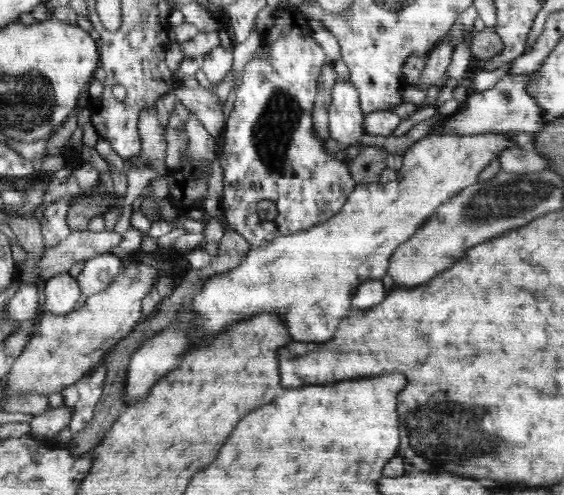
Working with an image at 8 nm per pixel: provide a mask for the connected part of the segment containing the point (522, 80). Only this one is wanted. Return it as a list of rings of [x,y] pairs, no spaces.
[[[532,72],[520,74],[520,76],[502,77],[492,89],[481,93],[469,94],[467,99],[450,118],[446,118],[442,125],[437,127],[436,132],[457,132],[457,134],[478,134],[480,132],[505,132],[506,134],[526,132],[533,136],[547,123],[543,118],[543,110],[537,104],[537,100],[527,92],[527,86],[531,81]]]

